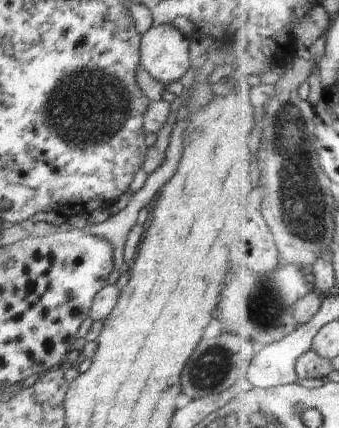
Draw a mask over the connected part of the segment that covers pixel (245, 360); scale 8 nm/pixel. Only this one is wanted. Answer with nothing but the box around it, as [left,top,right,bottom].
[180,331,259,399]

